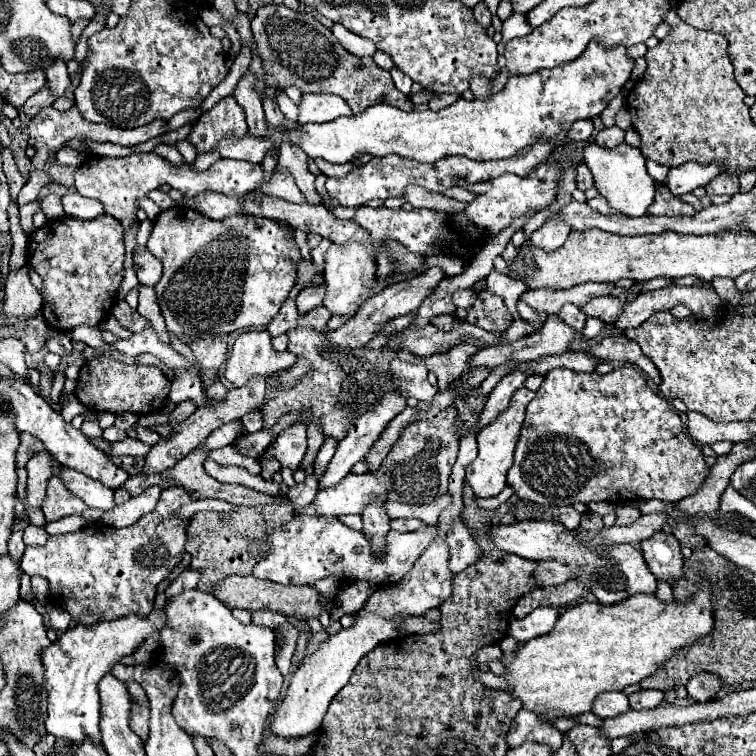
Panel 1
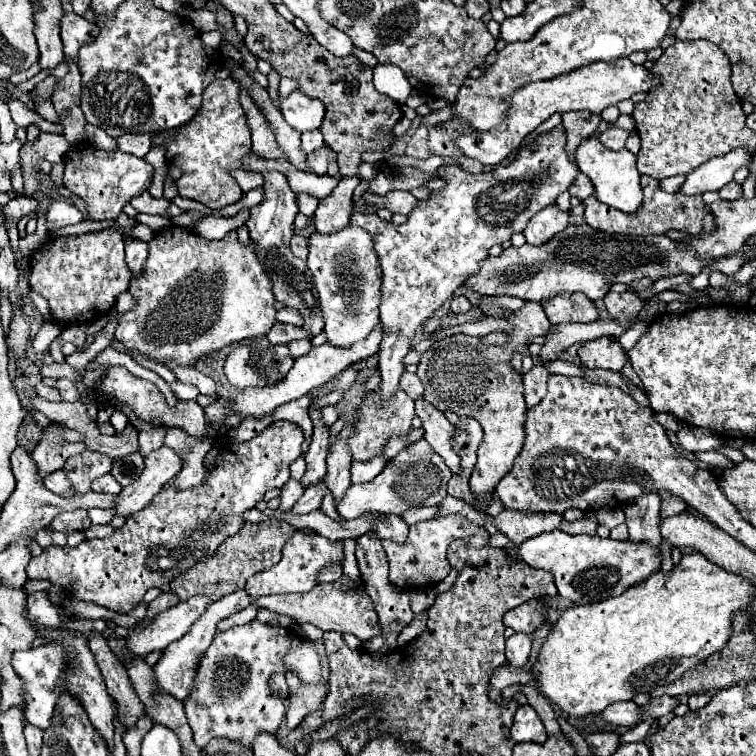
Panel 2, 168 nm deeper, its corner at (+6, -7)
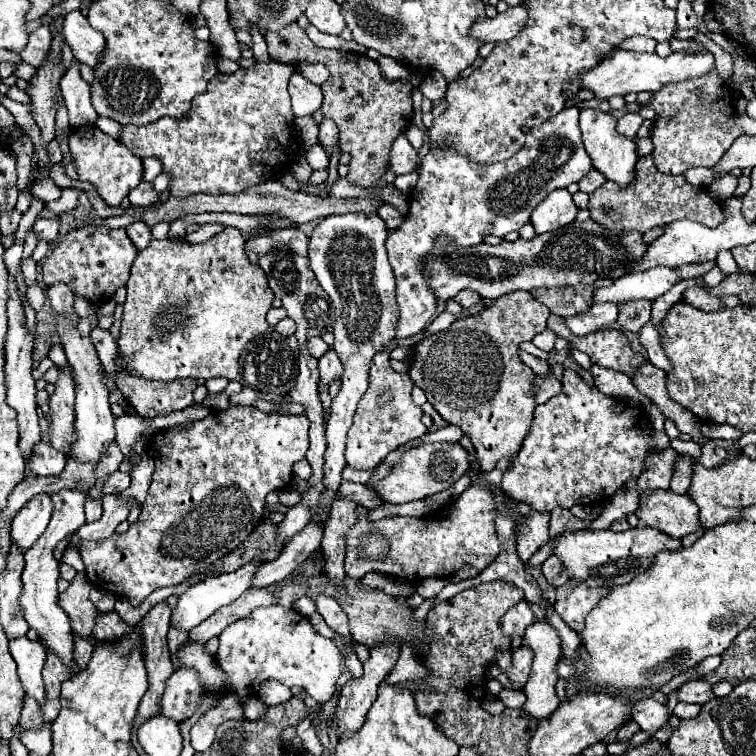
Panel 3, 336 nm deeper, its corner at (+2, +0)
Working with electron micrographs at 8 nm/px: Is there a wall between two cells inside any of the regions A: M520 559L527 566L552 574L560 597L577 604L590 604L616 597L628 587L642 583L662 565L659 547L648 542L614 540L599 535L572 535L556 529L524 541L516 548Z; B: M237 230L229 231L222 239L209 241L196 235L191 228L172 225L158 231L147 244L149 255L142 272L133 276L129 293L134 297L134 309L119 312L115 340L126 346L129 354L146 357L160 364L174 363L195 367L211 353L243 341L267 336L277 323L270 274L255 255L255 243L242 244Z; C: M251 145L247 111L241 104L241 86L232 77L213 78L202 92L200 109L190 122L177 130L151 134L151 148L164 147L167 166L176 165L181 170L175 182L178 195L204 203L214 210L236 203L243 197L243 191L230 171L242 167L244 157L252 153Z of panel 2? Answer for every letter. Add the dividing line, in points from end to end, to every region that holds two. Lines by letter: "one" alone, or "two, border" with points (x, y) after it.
A: one
B: one
C: one

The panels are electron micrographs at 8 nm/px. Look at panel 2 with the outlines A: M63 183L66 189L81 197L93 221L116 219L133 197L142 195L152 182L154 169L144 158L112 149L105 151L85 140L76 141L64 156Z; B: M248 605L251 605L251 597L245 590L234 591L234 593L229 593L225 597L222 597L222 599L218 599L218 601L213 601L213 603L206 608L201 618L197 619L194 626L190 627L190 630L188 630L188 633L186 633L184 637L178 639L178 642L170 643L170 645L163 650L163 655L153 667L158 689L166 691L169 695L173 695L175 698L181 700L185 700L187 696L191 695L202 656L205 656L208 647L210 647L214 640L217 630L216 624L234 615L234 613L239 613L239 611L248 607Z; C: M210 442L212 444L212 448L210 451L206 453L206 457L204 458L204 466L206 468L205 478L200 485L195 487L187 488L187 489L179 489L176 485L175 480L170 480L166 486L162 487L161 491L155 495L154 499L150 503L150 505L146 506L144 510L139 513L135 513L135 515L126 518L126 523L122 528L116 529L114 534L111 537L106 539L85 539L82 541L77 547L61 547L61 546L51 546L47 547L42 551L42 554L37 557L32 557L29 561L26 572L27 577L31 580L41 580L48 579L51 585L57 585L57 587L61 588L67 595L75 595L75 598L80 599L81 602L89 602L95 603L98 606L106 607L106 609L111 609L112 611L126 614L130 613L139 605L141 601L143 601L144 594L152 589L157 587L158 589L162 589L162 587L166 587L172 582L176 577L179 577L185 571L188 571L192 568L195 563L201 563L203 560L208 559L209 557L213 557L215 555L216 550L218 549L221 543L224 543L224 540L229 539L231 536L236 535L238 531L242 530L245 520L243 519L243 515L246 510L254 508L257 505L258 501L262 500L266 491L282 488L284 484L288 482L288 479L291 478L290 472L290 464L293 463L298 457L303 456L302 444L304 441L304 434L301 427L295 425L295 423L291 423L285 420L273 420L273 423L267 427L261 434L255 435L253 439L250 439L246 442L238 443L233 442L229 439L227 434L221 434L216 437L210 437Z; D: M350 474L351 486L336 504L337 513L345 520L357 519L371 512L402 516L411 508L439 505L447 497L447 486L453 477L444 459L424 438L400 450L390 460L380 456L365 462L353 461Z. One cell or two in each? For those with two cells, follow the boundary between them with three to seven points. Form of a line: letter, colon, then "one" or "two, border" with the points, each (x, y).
A: one
B: one
C: one
D: two, border (388, 460), (372, 480), (351, 484)

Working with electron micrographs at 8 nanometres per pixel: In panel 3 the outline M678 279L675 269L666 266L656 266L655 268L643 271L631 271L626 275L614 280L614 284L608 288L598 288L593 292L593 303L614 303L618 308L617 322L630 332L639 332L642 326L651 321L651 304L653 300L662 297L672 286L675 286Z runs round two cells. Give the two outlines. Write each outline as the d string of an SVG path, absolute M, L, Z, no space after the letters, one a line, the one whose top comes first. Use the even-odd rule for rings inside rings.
M666 266L643 271L631 271L614 280L614 284L608 288L598 288L593 292L593 303L614 303L636 301L641 299L656 300L662 297L678 279L675 269Z
M647 299L618 303L618 324L624 330L639 332L644 324L651 321L651 304L652 301Z

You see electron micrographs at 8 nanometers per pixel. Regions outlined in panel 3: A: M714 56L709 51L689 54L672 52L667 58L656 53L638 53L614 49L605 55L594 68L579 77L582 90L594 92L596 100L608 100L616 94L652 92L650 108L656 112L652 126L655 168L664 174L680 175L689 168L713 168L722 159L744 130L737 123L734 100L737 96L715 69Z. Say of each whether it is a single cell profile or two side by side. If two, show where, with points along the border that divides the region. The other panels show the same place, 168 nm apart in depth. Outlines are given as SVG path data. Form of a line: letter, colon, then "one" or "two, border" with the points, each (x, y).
A: two, border (714, 68), (712, 67), (702, 75), (665, 83), (652, 92)

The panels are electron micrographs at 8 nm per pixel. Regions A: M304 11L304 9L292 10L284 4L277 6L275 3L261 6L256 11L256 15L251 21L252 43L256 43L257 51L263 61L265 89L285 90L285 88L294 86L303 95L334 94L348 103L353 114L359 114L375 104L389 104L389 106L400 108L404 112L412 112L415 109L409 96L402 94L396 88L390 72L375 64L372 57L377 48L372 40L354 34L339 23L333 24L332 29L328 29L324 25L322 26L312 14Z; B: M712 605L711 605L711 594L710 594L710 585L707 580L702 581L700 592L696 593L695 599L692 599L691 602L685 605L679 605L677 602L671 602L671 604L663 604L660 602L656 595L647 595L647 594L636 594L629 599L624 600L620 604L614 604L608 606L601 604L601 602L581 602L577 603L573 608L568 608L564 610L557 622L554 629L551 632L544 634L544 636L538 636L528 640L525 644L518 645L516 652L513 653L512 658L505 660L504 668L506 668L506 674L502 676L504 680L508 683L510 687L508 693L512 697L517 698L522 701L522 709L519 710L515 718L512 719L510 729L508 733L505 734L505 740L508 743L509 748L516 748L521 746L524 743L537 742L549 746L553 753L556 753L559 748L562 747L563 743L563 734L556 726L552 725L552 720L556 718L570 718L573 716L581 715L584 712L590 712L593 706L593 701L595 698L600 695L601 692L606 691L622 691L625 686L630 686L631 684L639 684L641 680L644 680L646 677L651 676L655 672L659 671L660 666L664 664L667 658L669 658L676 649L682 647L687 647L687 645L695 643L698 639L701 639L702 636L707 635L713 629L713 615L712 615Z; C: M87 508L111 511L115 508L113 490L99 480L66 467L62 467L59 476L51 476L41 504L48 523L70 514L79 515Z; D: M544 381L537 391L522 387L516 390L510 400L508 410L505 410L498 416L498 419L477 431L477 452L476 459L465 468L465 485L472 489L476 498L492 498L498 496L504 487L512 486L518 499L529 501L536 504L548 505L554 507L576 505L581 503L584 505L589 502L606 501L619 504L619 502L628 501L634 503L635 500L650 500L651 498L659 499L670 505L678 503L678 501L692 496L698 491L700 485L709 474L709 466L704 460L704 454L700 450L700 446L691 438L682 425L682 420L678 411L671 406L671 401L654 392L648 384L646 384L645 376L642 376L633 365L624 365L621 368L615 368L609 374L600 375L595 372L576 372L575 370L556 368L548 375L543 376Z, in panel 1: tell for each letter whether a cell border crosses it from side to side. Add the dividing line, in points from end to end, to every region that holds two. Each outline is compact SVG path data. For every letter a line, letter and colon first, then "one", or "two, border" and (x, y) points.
A: two, border (332, 29), (331, 33), (335, 39), (347, 51), (358, 56), (371, 57)
B: two, border (522, 709), (526, 708), (533, 711), (540, 720), (551, 725)
C: two, border (59, 476), (63, 485), (88, 507)
D: two, border (535, 391), (533, 398), (525, 406), (512, 462), (506, 473), (507, 484)

